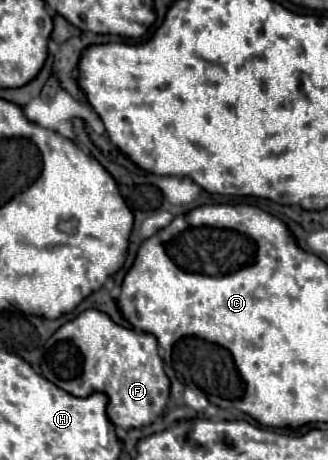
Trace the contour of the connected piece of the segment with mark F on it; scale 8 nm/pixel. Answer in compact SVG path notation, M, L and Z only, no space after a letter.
M99 310L81 312L45 342L41 374L61 390L79 398L93 392L107 394L107 414L115 426L125 430L155 422L169 400L171 382L157 352L157 338L119 326Z

